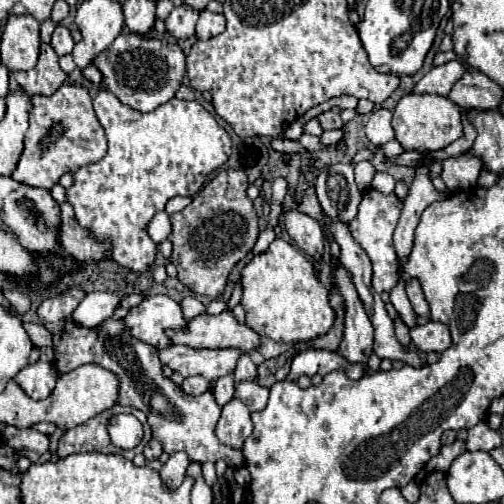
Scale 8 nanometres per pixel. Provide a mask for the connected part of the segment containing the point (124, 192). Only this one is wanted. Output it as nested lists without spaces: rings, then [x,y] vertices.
[[[101,89],[93,99],[93,109],[105,129],[109,151],[101,161],[85,165],[73,175],[73,185],[65,189],[67,201],[71,203],[75,219],[81,227],[85,227],[97,241],[109,241],[111,249],[105,251],[105,259],[111,259],[119,267],[141,275],[153,267],[157,253],[157,245],[145,231],[149,219],[157,211],[163,211],[171,197],[195,195],[203,187],[207,175],[227,163],[231,155],[231,137],[197,101],[179,101],[173,97],[169,103],[163,103],[151,113],[139,113],[125,107],[111,91]]]

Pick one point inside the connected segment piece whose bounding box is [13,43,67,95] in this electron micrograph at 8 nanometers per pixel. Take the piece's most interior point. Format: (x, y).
(46, 77)

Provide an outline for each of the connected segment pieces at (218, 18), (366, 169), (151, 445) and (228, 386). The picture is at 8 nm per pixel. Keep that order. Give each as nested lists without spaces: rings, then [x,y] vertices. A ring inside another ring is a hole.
[[[203,11],[201,17],[199,17],[199,23],[197,23],[197,37],[199,39],[209,39],[209,37],[215,37],[219,33],[225,31],[225,17],[221,13],[211,13],[211,11]]]
[[[361,161],[361,163],[355,165],[355,181],[361,187],[361,191],[371,189],[373,175],[375,175],[375,169],[373,169],[373,165],[369,161]]]
[[[151,439],[151,441],[145,445],[145,451],[143,451],[143,455],[147,457],[147,461],[159,459],[161,453],[163,453],[163,447],[161,447],[161,443],[159,443],[157,439]]]
[[[233,373],[223,375],[221,379],[217,379],[213,383],[213,395],[215,395],[219,405],[225,405],[233,397],[233,393],[235,393],[235,377],[233,377]]]

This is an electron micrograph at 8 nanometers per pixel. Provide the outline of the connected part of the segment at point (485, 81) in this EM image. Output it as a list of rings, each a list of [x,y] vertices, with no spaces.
[[[469,71],[453,85],[449,97],[461,109],[497,109],[503,103],[503,87],[481,71]]]

